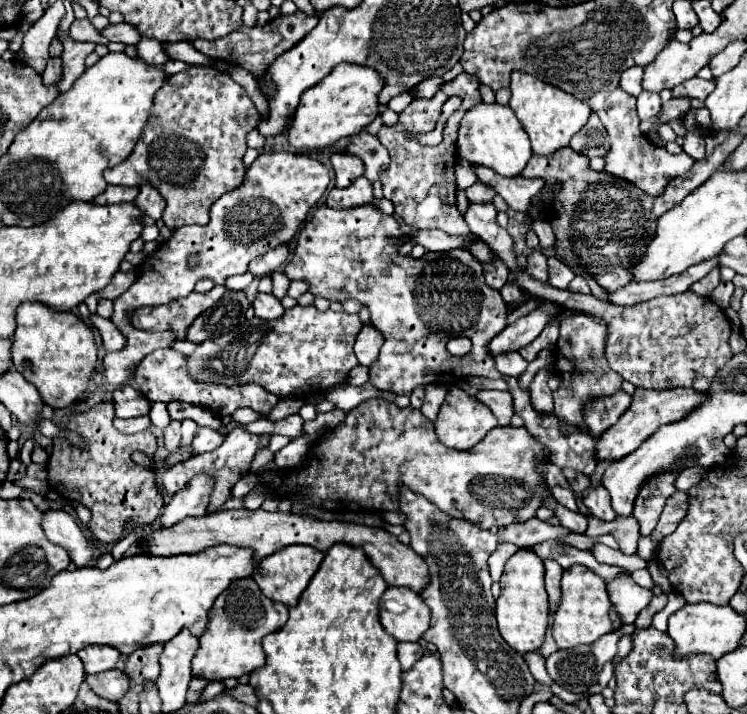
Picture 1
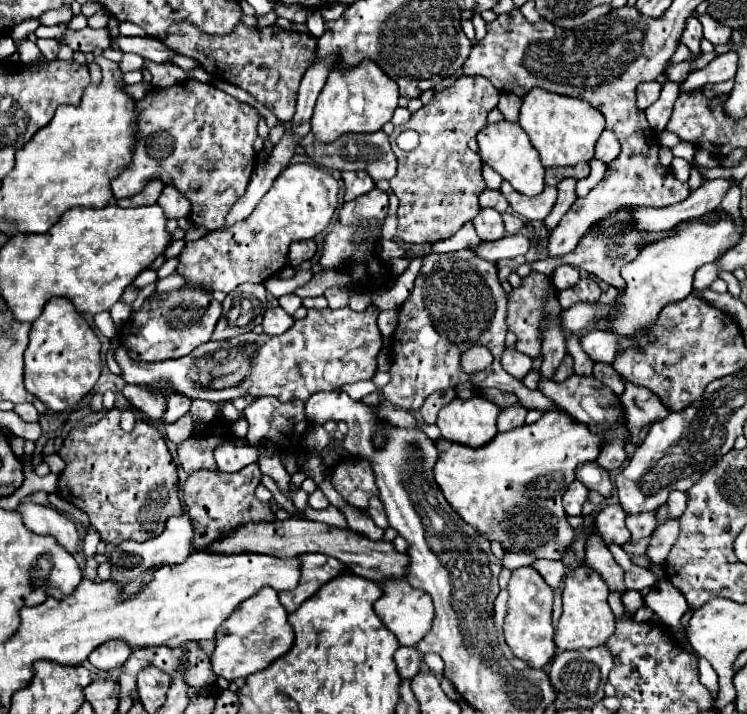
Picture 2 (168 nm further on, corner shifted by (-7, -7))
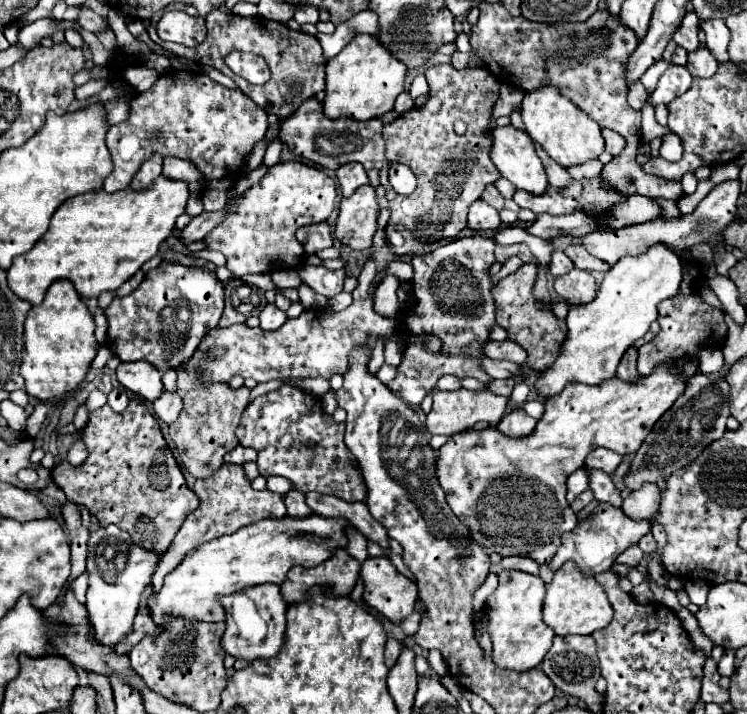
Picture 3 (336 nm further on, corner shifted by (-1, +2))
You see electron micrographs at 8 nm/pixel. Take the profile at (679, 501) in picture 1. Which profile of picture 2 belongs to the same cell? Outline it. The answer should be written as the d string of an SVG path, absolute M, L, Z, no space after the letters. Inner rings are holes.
M668 520L664 524L660 524L654 534L650 536L650 542L648 542L648 550L646 550L646 556L654 562L654 564L664 564L666 558L668 558L668 552L672 548L672 544L676 542L678 538L678 520Z

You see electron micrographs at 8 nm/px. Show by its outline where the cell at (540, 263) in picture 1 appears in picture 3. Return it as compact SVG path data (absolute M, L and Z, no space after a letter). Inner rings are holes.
M522 265L516 273L504 277L494 285L492 295L496 301L496 323L508 331L508 339L522 345L528 353L528 367L534 371L546 371L558 359L560 347L566 341L566 325L558 321L550 309L540 309L532 295L536 281L536 265Z

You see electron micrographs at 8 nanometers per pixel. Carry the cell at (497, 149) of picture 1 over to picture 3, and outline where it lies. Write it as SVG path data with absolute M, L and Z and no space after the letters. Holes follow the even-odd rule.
M508 125L508 127L496 127L490 137L492 137L490 159L496 165L496 169L500 171L500 175L506 177L508 181L512 181L512 185L516 189L524 189L524 191L534 193L534 195L544 193L546 187L548 187L548 179L546 179L546 173L544 173L544 165L542 165L540 157L536 155L532 139L524 131L516 129L512 125Z

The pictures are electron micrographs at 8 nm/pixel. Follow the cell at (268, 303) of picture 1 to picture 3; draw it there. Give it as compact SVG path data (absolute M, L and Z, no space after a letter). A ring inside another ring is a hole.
M268 303L264 307L264 311L260 313L260 329L264 329L264 331L276 331L276 329L280 329L284 325L286 319L288 317L286 317L284 311L280 311L274 303Z

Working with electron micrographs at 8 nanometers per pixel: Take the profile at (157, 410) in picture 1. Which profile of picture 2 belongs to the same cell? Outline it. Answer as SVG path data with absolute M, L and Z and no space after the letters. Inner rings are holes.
M174 394L174 396L170 396L168 398L168 410L166 410L166 414L164 414L164 418L162 420L166 420L166 422L174 422L174 420L178 420L178 418L182 418L188 410L190 410L190 398L186 398L186 396L178 396L178 394Z

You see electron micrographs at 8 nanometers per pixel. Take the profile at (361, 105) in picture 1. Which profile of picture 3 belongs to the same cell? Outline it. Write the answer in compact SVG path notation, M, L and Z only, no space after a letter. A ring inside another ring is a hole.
M358 35L354 37L354 41L350 41L350 45L342 49L342 53L338 53L326 63L324 115L330 119L348 117L356 121L368 121L374 117L382 117L384 113L392 111L394 99L404 91L404 75L406 75L406 67L394 55L390 55L372 35Z

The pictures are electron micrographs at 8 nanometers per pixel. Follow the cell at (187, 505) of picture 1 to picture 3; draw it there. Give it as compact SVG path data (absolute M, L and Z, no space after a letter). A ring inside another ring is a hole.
M116 525L98 527L88 539L88 565L90 581L86 593L86 609L94 627L94 639L100 645L116 647L128 633L132 633L132 621L138 611L142 591L152 583L154 569L162 557L154 551L134 545L132 537Z

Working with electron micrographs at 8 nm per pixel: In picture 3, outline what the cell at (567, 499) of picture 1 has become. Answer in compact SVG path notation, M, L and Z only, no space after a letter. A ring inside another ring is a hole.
M578 469L574 471L570 477L568 477L568 493L566 493L566 499L572 503L582 491L588 489L588 477L586 477L586 471L584 469Z

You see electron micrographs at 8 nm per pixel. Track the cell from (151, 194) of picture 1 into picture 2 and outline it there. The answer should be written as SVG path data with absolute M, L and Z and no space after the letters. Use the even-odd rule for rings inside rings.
M166 184L160 198L158 198L158 204L162 206L164 214L168 218L186 218L190 214L190 200L176 188L176 186L170 186Z

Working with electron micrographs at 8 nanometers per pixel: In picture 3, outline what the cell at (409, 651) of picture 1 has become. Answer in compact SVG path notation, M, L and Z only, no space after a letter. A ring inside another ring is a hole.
M388 639L388 641L386 641L384 655L386 655L386 665L388 665L388 667L392 667L392 665L398 661L402 649L404 649L402 641L398 641L398 639Z

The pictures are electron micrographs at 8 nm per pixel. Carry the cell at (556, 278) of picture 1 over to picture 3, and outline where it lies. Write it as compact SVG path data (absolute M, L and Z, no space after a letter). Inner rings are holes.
M556 249L556 253L552 253L552 259L550 259L550 273L554 275L554 277L560 277L560 275L564 275L564 273L568 273L570 269L572 269L574 265L572 265L572 261L566 257L566 253L564 251L558 251Z

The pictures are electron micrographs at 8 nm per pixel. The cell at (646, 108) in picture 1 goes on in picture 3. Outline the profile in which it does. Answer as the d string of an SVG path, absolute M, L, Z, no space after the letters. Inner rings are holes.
M670 65L668 71L660 77L648 103L652 107L668 105L670 101L674 101L674 97L680 97L682 93L686 93L686 89L690 89L690 85L692 85L692 75L688 73L688 69L678 67L678 65Z

